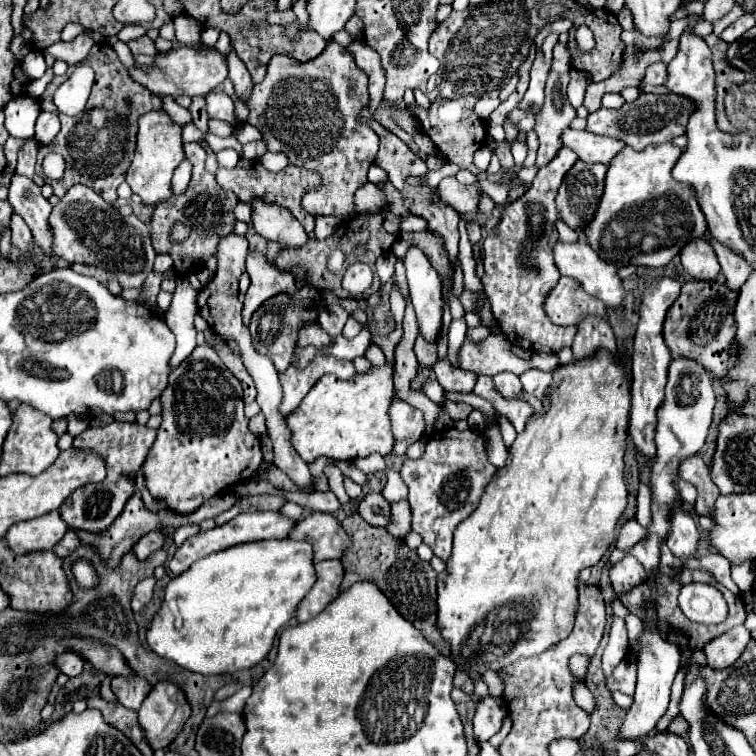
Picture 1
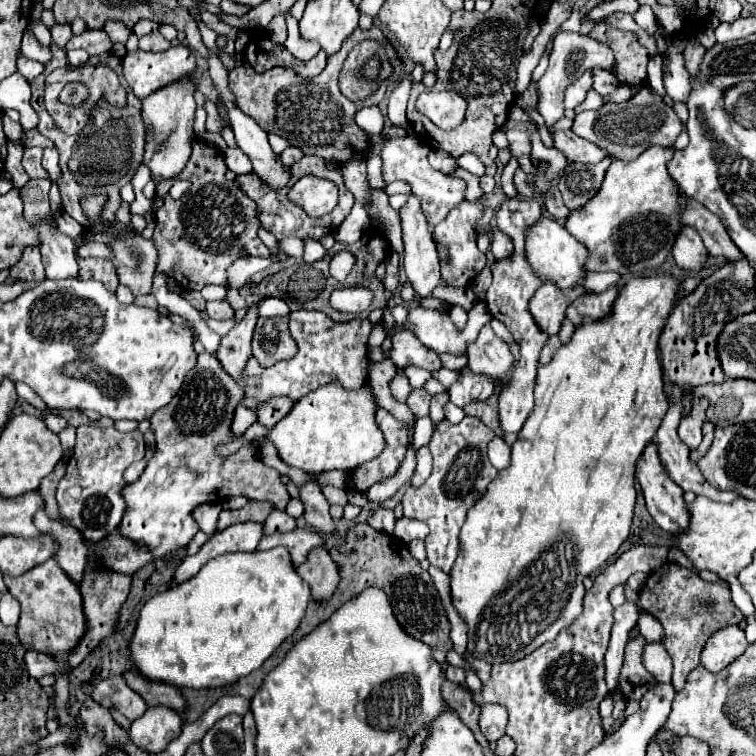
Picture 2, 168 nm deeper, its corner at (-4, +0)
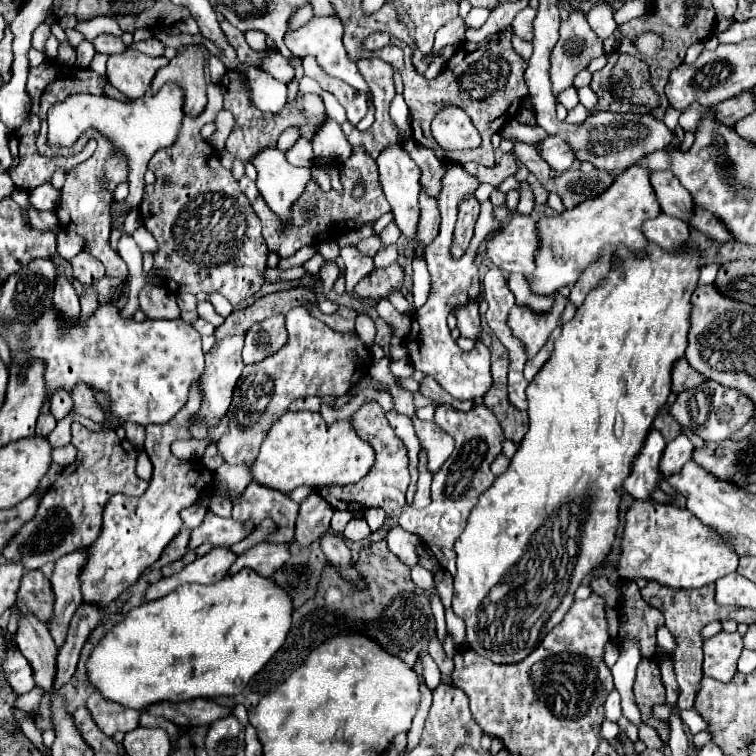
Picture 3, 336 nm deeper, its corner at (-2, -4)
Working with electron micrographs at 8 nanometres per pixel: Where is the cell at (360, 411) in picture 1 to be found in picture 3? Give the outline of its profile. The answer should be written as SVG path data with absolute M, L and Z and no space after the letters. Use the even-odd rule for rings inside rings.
M287 412L265 436L257 462L253 462L253 478L279 492L291 492L297 486L329 486L353 484L361 480L373 466L375 452L369 442L359 438L351 420L327 424L319 412Z

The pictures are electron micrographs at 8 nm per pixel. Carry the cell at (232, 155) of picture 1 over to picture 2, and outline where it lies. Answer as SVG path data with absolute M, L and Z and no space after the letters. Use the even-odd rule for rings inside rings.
M227 147L223 151L225 163L229 166L229 170L233 170L235 174L243 174L243 172L251 172L251 162L249 158L240 148Z

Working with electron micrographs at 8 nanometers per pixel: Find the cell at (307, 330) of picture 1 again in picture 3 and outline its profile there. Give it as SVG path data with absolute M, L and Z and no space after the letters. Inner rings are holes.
M305 308L287 312L289 342L265 362L245 366L229 406L229 432L217 442L227 464L255 462L269 428L287 412L287 406L305 396L343 396L369 372L371 354L357 332L337 332L313 318Z

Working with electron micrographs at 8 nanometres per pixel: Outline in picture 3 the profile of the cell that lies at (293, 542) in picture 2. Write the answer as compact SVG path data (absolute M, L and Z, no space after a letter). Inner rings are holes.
M261 542L249 550L245 550L235 564L229 568L229 574L239 572L241 568L251 568L257 574L263 576L271 576L275 574L285 562L289 562L291 558L291 550L289 544L269 544L269 542Z

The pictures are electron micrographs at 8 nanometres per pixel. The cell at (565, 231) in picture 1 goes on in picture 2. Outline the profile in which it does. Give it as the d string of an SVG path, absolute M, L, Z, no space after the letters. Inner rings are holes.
M551 186L551 188L545 192L545 208L547 208L547 212L549 212L551 216L555 216L555 220L559 220L559 222L563 222L563 220L567 218L569 210L567 210L567 206L563 204L557 186Z

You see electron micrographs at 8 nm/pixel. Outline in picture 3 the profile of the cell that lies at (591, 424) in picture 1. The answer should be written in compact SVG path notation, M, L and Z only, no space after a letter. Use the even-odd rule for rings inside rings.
M657 244L647 246L647 258L635 258L631 252L625 248L619 248L617 254L621 256L621 264L617 264L611 272L609 278L593 290L577 308L573 320L569 320L561 328L561 336L555 340L555 348L551 358L543 364L543 368L537 372L533 382L527 388L527 400L529 400L529 432L525 434L523 442L519 444L515 456L511 458L511 464L507 472L503 472L489 490L479 498L477 506L471 510L467 518L467 526L461 532L461 536L455 540L455 554L457 554L457 574L455 574L455 594L453 594L453 612L463 618L467 626L467 642L469 646L489 658L495 664L515 664L521 662L525 656L529 656L539 642L563 620L567 610L571 608L575 600L575 590L581 584L581 580L593 572L611 552L611 546L617 538L617 528L619 528L619 504L621 504L621 494L619 490L623 488L623 482L631 474L633 462L639 454L639 450L645 444L645 438L649 430L653 428L653 420L659 414L659 410L665 406L667 396L671 392L671 366L675 358L681 358L685 354L685 338L689 330L689 300L693 290L697 288L697 278L699 278L699 268L697 268L697 254L689 252L687 248L679 254L669 254L661 250ZM497 584L509 584L509 592L499 598L491 600L491 590Z

